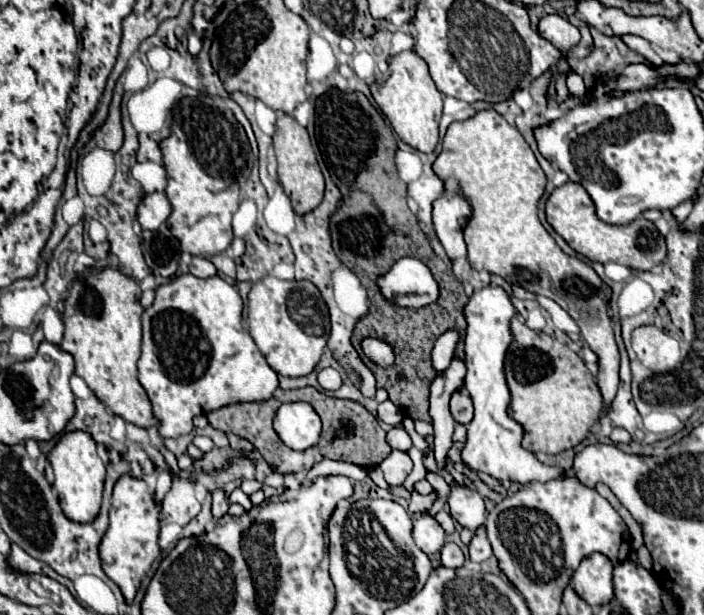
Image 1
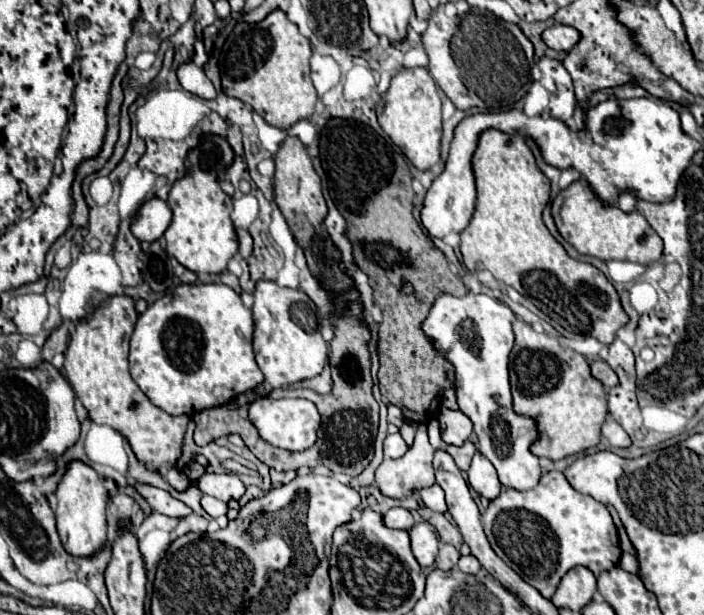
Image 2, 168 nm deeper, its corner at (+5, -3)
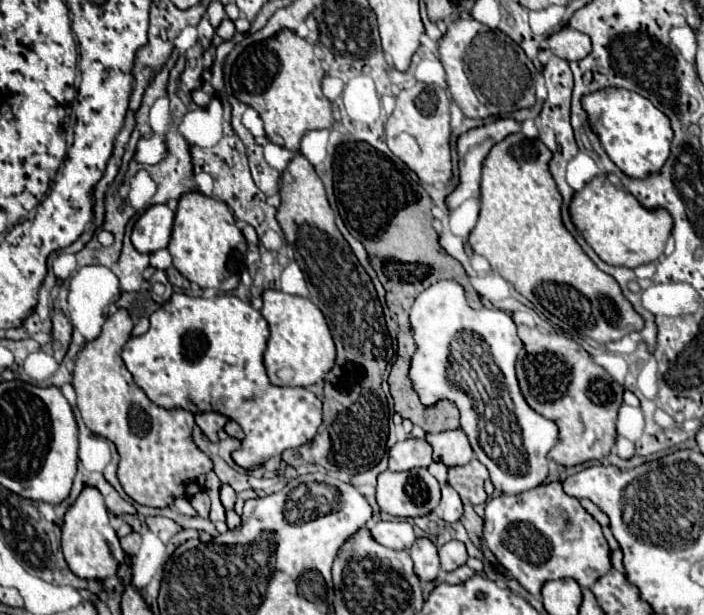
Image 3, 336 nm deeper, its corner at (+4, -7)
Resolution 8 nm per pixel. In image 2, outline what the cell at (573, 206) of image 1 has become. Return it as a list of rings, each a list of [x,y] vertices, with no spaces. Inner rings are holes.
[[[585,179],[571,183],[553,199],[551,215],[561,237],[583,255],[593,255],[601,261],[619,259],[651,265],[663,253],[663,241],[659,241],[659,235],[647,225],[647,219],[641,213],[623,213],[619,207],[603,205]]]

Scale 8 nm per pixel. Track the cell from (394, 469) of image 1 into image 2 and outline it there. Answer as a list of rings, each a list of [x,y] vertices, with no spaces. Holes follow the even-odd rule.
[[[420,424],[415,435],[415,445],[401,457],[399,465],[389,465],[389,459],[375,471],[375,481],[379,489],[387,497],[407,497],[411,489],[423,489],[435,483],[431,469],[433,447],[429,443],[429,435],[425,424]]]

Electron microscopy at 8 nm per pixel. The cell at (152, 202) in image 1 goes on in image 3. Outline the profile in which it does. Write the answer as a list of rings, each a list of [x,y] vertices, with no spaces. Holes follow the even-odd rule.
[[[152,205],[134,225],[132,243],[138,253],[154,253],[170,241],[174,211],[168,205]]]

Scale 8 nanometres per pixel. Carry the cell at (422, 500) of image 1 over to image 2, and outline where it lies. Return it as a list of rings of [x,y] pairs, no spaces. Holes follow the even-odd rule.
[[[393,507],[389,513],[383,515],[383,519],[385,519],[385,525],[393,529],[409,529],[415,523],[413,515],[403,507]]]

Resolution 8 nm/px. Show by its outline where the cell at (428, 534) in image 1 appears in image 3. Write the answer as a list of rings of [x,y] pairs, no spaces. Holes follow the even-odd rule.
[[[422,537],[410,547],[410,557],[414,561],[414,573],[422,581],[436,581],[440,575],[440,561],[436,547],[430,539]]]

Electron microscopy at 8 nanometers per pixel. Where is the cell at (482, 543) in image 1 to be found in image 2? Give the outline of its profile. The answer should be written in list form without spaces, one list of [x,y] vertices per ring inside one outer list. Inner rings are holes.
[[[467,555],[467,557],[461,557],[459,559],[459,569],[465,571],[465,573],[477,573],[481,569],[481,563],[477,561],[477,557]]]

